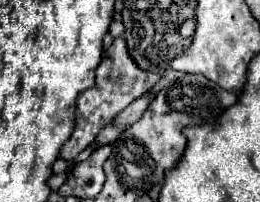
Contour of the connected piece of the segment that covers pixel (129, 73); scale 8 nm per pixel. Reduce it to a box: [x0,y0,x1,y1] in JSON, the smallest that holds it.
[60,38,160,160]

